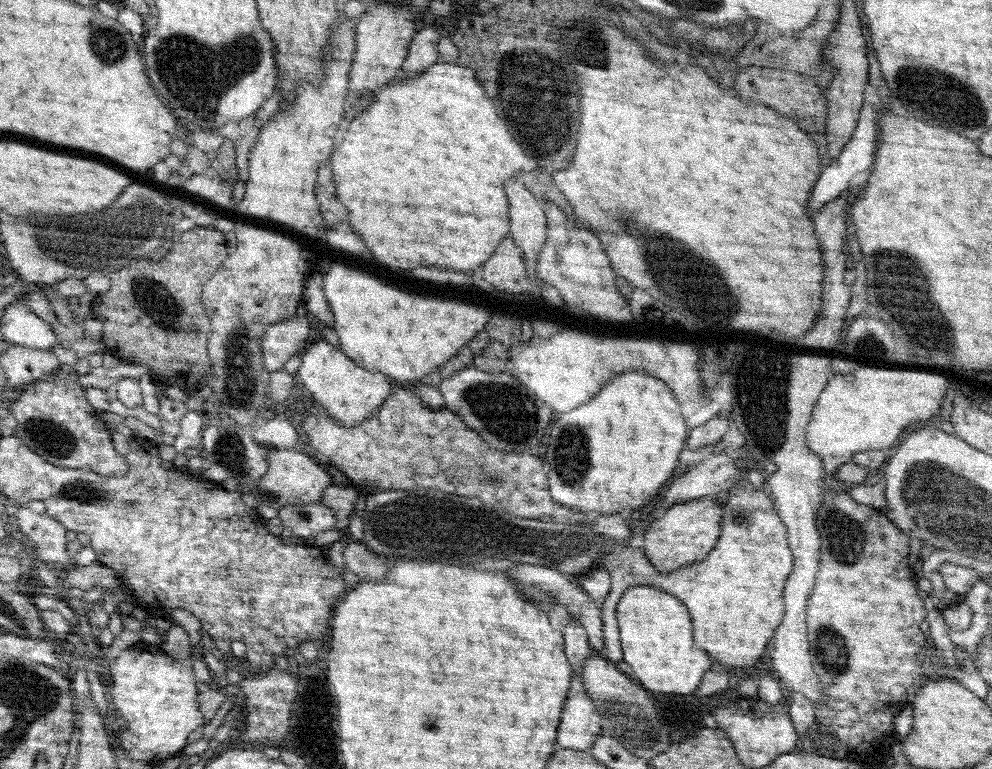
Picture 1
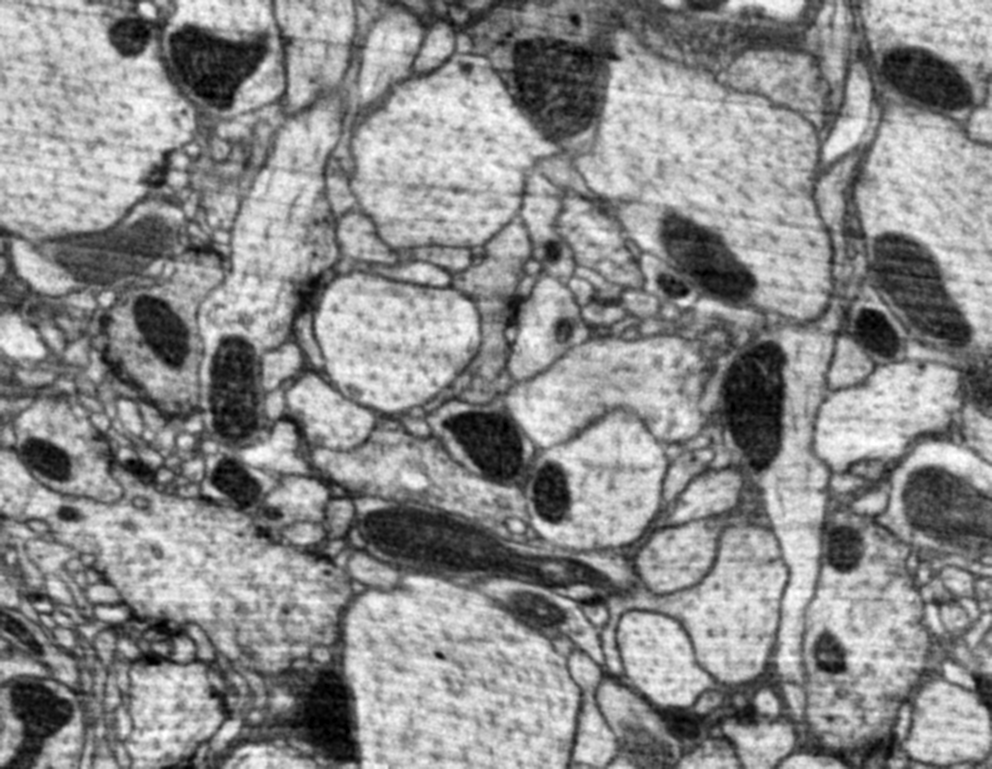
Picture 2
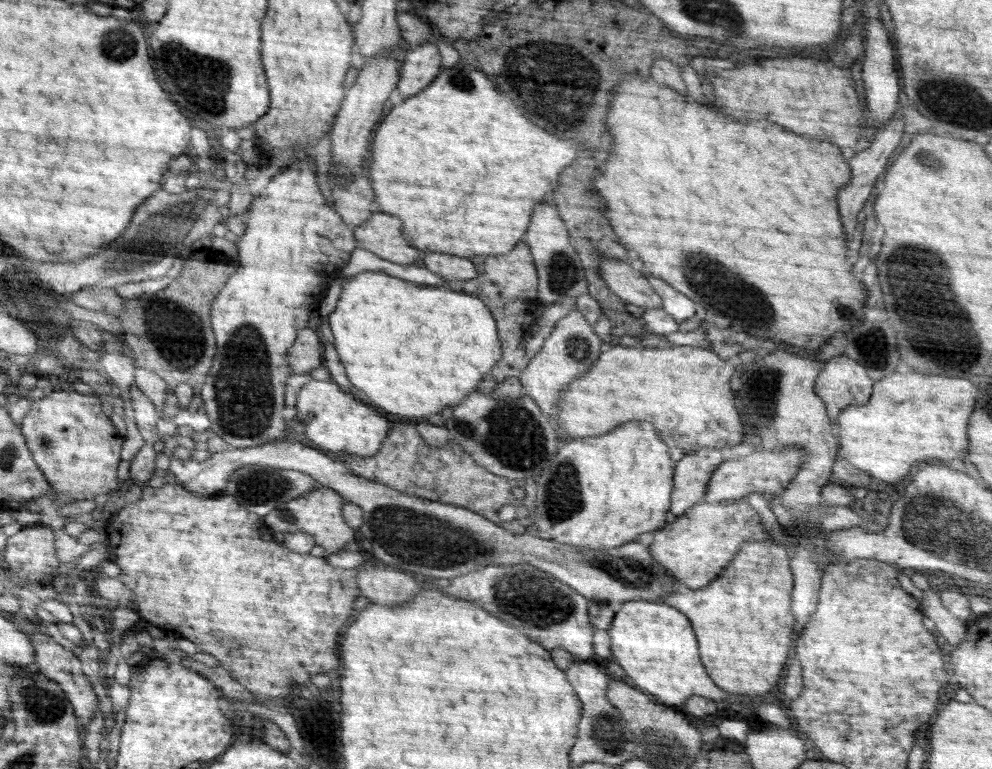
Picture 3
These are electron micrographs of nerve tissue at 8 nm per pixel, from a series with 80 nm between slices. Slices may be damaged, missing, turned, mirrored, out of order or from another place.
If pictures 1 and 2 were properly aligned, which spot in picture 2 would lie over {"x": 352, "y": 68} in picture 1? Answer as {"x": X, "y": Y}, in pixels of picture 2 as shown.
{"x": 366, "y": 54}

